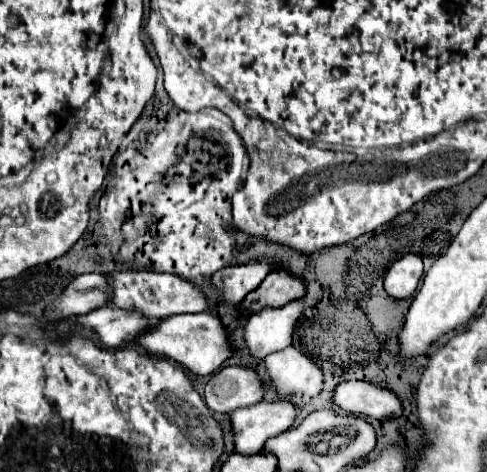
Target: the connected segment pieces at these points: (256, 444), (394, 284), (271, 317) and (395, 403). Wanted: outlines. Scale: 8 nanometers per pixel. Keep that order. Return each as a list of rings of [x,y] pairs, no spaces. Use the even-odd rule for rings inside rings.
[[[260,401],[256,405],[232,411],[230,425],[234,433],[234,453],[260,453],[268,437],[286,431],[294,417],[296,411],[290,401]]]
[[[404,255],[394,261],[386,273],[384,289],[394,299],[408,299],[414,295],[418,281],[422,277],[422,259],[418,255]]]
[[[290,301],[284,307],[268,307],[256,315],[250,315],[244,325],[244,341],[248,351],[256,359],[264,359],[270,353],[286,349],[292,343],[292,331],[302,315],[302,309],[302,301]]]
[[[366,381],[338,383],[332,391],[332,403],[348,415],[360,415],[380,421],[398,417],[402,413],[402,405],[392,391],[380,389]]]

